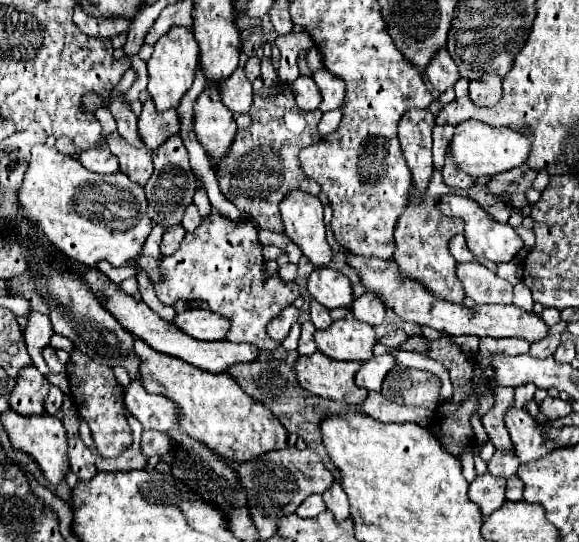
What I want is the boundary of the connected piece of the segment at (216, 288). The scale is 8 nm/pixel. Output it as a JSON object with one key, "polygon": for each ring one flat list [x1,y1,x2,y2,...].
{"polygon":[[213,209,211,215,205,217,193,233,185,233,179,251,167,259,159,259,161,237,161,227,153,227,143,245,143,255,139,257,141,267,149,271,161,303,173,305,179,299,207,301,213,313,225,317,231,323,225,341,251,343,257,349,269,351,279,345,269,339,265,323,269,323,269,319,279,315,281,309,299,297,299,287,295,283,283,283,279,275,267,277,261,253,263,247,257,239,257,227,251,221,237,225]]}

